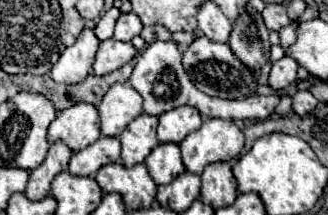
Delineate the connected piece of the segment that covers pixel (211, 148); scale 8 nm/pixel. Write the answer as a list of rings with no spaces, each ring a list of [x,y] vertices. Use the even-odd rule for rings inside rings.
[[[209,119],[197,131],[187,135],[179,147],[187,171],[201,175],[209,163],[231,163],[243,149],[241,129],[227,119]]]

